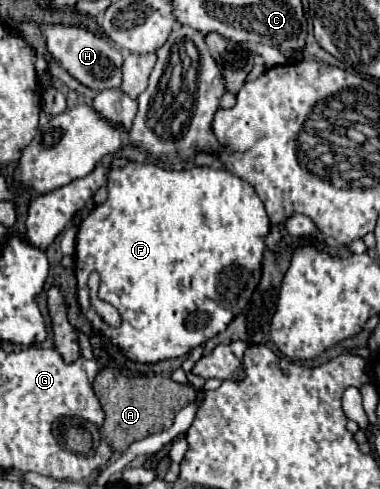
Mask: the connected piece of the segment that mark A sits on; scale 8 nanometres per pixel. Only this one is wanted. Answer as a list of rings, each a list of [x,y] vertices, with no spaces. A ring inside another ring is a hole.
[[[110,357],[108,365],[98,371],[94,379],[94,391],[106,413],[106,421],[100,433],[106,439],[106,443],[116,451],[126,451],[130,443],[144,439],[152,433],[160,433],[162,429],[168,429],[174,421],[174,415],[186,405],[190,405],[192,401],[196,401],[198,395],[192,385],[180,385],[162,375],[128,377],[120,371],[120,365],[114,361],[114,357]],[[132,393],[140,393],[140,395],[132,395]]]

